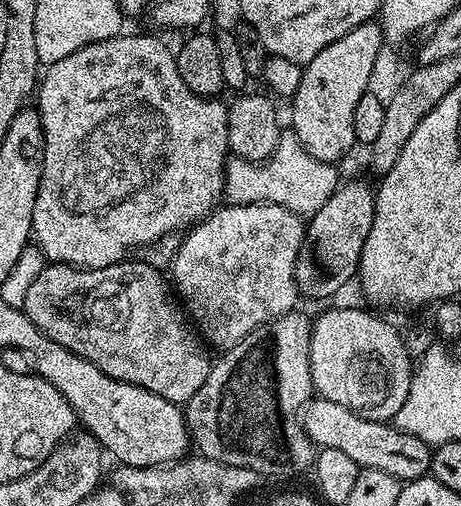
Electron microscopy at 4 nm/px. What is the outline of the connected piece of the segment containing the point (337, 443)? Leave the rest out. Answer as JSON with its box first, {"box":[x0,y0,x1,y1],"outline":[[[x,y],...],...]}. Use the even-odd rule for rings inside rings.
{"box":[301,398,431,482],"outline":[[[312,398],[301,409],[301,421],[309,439],[319,448],[342,450],[357,462],[360,468],[385,470],[385,474],[400,482],[417,480],[428,475],[431,466],[431,448],[421,438],[402,432],[394,423],[384,422],[351,412],[337,402]]]}

